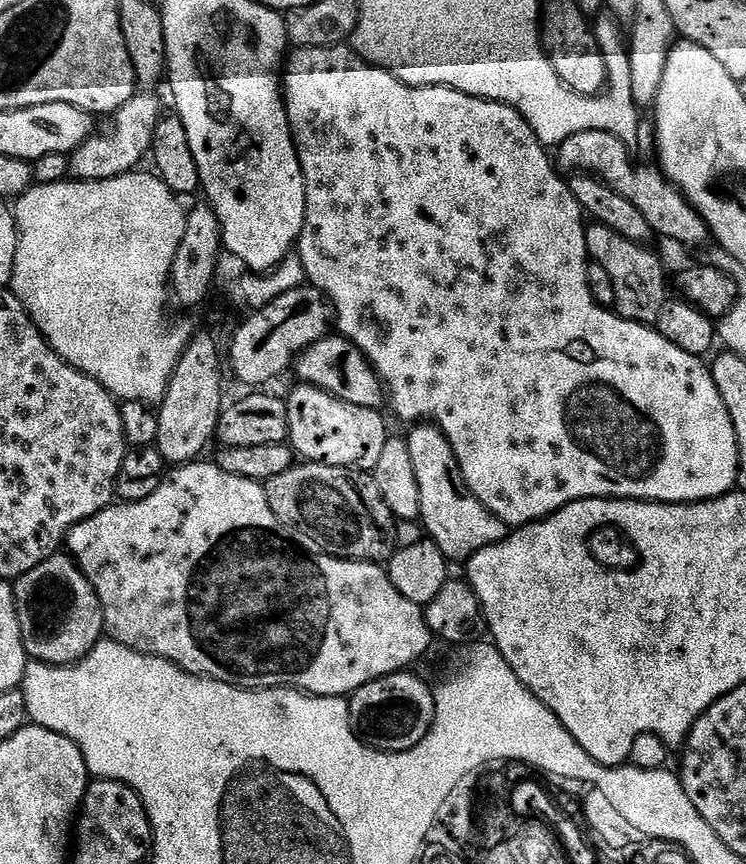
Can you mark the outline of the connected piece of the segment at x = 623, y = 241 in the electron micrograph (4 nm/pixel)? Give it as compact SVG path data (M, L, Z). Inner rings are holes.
M595 222L587 225L586 246L589 257L600 264L606 274L610 274L610 282L614 282L615 312L627 320L654 326L669 299L670 280L664 277L664 264L651 252L651 247L630 242L630 238L622 238L622 234L610 230L610 226Z

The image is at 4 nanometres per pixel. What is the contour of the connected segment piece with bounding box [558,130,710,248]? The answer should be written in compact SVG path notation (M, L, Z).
M589 130L575 134L566 139L558 147L558 164L561 169L569 168L572 174L591 174L597 180L610 185L622 198L634 202L638 210L642 210L642 218L650 222L653 233L657 237L665 236L668 240L677 240L688 248L696 248L699 244L709 243L708 223L688 203L683 192L668 181L659 167L648 164L635 164L628 153L629 146L623 139L599 130Z

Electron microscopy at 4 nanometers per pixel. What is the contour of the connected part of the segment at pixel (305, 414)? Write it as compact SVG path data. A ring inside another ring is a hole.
M297 383L295 387L296 389L294 389L290 394L287 393L286 396L288 401L288 440L290 441L291 447L294 449L295 455L314 464L338 466L339 468L355 468L361 472L371 473L372 468L374 466L378 466L378 458L382 454L382 446L386 446L386 442L388 441L388 437L390 435L390 429L388 429L387 422L380 417L381 413L374 408L367 408L366 406L354 406L350 402L342 402L338 398L331 396L330 393L318 390L309 384Z

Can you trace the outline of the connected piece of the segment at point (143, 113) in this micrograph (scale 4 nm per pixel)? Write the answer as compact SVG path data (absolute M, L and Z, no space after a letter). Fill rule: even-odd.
M140 90L136 95L126 102L118 111L111 113L108 125L104 129L93 131L92 137L86 142L82 142L80 148L75 148L68 156L68 175L76 182L98 182L99 180L109 180L124 176L127 172L137 171L140 164L151 153L152 139L154 138L154 126L160 121L162 109L160 109L160 100L156 97L157 93L152 90Z

